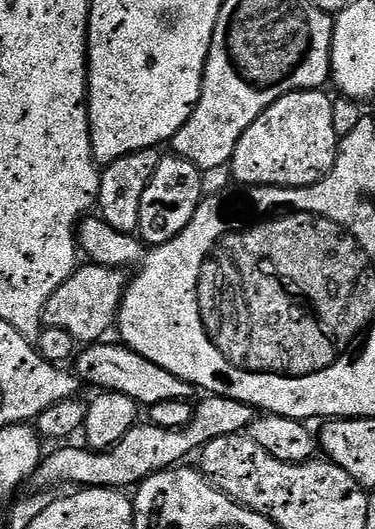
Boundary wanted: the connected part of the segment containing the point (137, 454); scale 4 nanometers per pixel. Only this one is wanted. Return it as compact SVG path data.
M208 394L206 397L203 397L203 400L201 399L194 404L192 419L184 427L163 428L150 421L143 421L133 429L129 429L129 433L125 433L125 437L121 437L121 441L117 441L117 445L113 445L104 451L94 451L83 445L80 445L80 447L67 447L71 445L60 446L63 447L60 451L55 451L52 455L50 452L40 462L39 468L35 470L35 474L29 480L30 486L35 489L53 489L56 488L55 485L57 483L76 483L74 486L79 489L86 489L88 487L128 489L127 487L131 486L134 488L136 485L146 481L150 475L155 475L158 471L166 471L176 465L182 464L186 460L183 459L186 455L191 455L194 451L196 454L204 445L217 437L246 432L250 428L251 422L257 417L256 408L236 399L231 399L228 395Z

